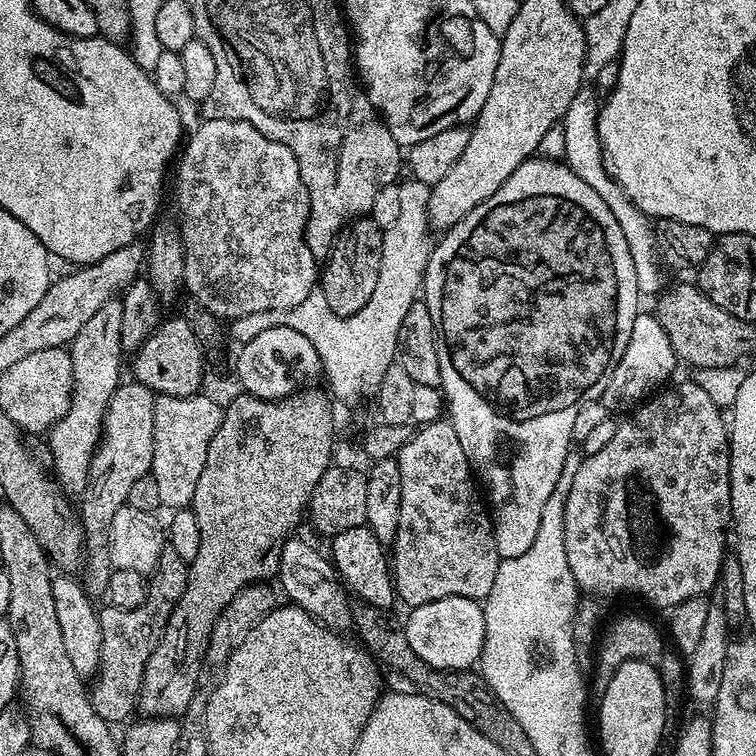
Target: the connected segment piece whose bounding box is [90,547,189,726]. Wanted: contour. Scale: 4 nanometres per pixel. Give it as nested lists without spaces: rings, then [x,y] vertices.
[[[165,547],[158,566],[148,576],[148,589],[142,606],[134,606],[134,610],[118,610],[111,606],[99,609],[102,654],[100,668],[90,684],[90,695],[94,710],[110,726],[123,725],[129,719],[127,716],[137,711],[146,662],[150,662],[150,654],[154,654],[154,646],[158,646],[170,622],[170,614],[174,606],[178,606],[178,598],[182,598],[186,590],[188,566],[189,561],[178,558],[172,548]]]

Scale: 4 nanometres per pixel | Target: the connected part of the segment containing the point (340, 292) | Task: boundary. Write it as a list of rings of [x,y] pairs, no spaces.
[[[371,218],[353,220],[337,234],[332,253],[323,265],[322,279],[318,284],[318,290],[324,295],[334,314],[356,314],[358,310],[362,310],[362,306],[366,306],[366,302],[370,302],[370,294],[374,294],[374,286],[378,286],[383,249],[384,229],[378,227]]]

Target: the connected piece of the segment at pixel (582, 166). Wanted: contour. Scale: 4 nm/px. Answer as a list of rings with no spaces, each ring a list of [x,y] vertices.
[[[582,86],[578,94],[574,94],[574,99],[568,105],[564,119],[560,123],[564,144],[565,157],[563,156],[563,159],[565,164],[578,175],[578,178],[598,191],[599,196],[606,202],[606,206],[609,206],[611,214],[618,221],[618,226],[626,235],[627,246],[630,248],[631,257],[634,258],[635,274],[641,293],[646,296],[648,294],[654,296],[661,291],[663,285],[658,272],[660,262],[657,256],[655,231],[651,226],[651,219],[633,205],[632,200],[625,194],[620,184],[605,170],[604,155],[601,152],[601,142],[597,130],[599,105],[599,97],[596,98],[595,92],[588,86]]]

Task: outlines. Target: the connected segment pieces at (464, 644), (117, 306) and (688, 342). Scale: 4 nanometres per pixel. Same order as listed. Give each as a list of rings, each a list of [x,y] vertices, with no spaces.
[[[451,596],[411,609],[403,630],[414,654],[435,669],[467,671],[481,659],[485,640],[483,605],[474,599]]]
[[[117,298],[106,302],[82,326],[69,345],[75,380],[72,383],[72,401],[69,410],[47,433],[48,448],[52,451],[52,464],[56,467],[55,479],[69,497],[79,497],[88,485],[88,468],[92,456],[100,444],[104,432],[104,415],[110,406],[110,398],[120,385],[122,306]]]
[[[695,283],[676,284],[673,288],[665,287],[663,291],[655,297],[656,308],[654,315],[658,318],[658,322],[662,322],[662,330],[666,330],[666,334],[670,338],[670,346],[674,346],[677,361],[693,364],[693,369],[702,368],[730,368],[741,363],[740,359],[747,354],[752,348],[752,332],[753,325],[747,324],[744,320],[734,318],[726,310],[722,310],[722,306],[718,306],[714,302],[710,302],[710,298],[706,298],[706,294]]]

